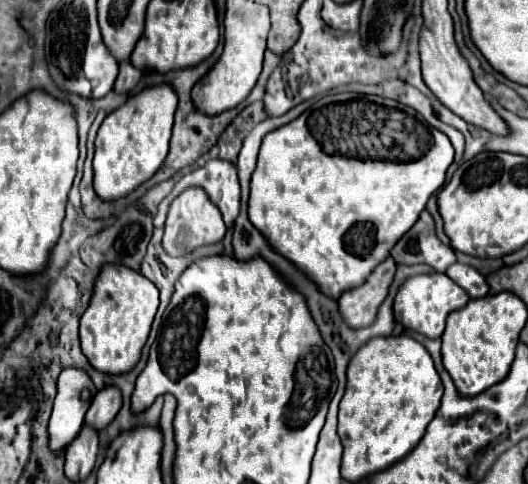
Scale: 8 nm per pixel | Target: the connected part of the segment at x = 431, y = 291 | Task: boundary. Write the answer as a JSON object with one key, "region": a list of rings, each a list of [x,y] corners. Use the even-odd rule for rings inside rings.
{"region":[[[445,273],[413,275],[397,291],[393,301],[393,315],[407,329],[435,339],[435,337],[441,337],[447,315],[455,309],[461,309],[467,301],[469,301],[469,295],[463,289],[459,289],[457,283],[453,283]]]}

